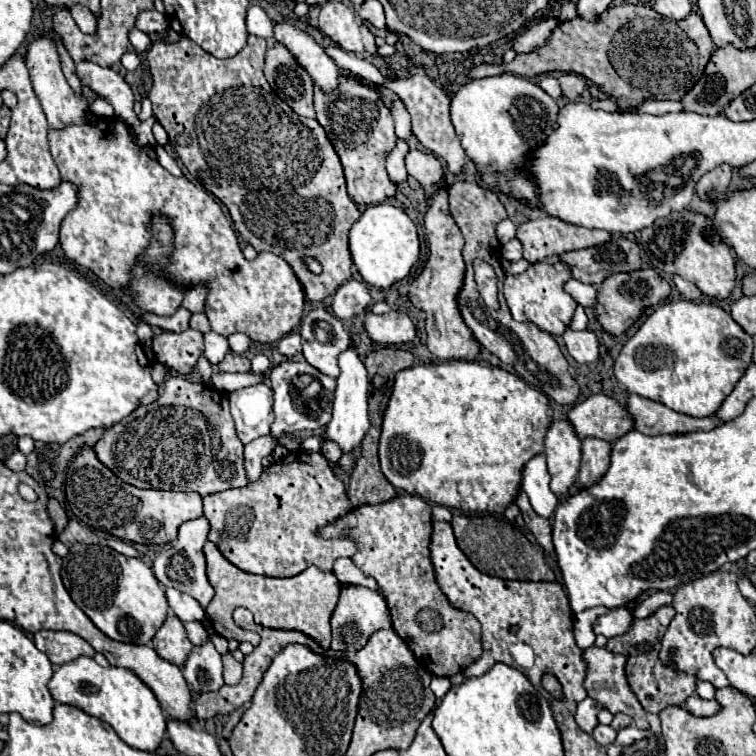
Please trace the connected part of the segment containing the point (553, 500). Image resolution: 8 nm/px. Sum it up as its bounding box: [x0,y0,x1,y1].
[521,454,559,518]

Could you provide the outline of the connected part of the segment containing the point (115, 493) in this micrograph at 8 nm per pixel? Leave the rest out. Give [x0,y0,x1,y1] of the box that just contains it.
[65,446,203,544]

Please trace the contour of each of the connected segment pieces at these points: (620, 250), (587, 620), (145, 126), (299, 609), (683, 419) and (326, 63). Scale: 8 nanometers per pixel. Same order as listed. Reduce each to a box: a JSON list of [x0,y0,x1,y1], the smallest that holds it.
[[563,238,641,286],[573,606,609,648],[131,116,157,146],[205,544,341,648],[627,394,721,434],[275,22,343,92]]

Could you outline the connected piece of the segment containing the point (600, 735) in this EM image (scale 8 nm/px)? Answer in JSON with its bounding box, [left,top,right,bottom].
[593,724,617,748]

